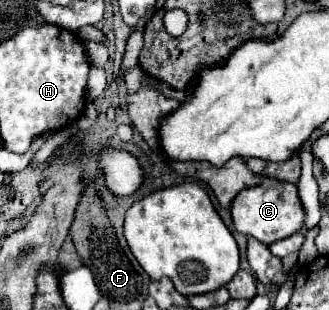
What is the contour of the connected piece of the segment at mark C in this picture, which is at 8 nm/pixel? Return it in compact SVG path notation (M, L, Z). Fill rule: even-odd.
M263 179L255 187L243 189L231 203L231 217L233 225L239 233L245 233L249 237L255 237L261 243L273 243L283 237L289 237L297 231L301 231L305 221L305 211L297 195L297 187L293 183L277 181L277 179Z

